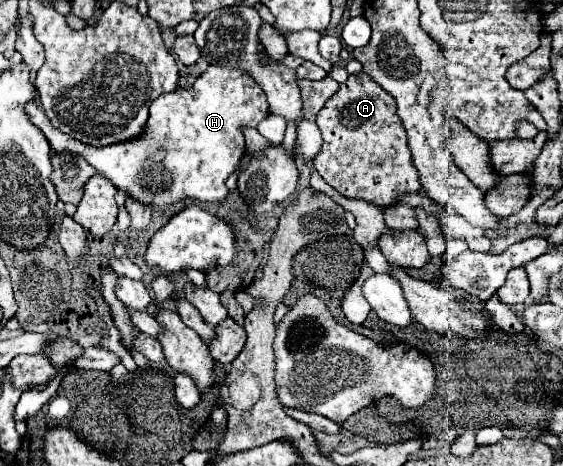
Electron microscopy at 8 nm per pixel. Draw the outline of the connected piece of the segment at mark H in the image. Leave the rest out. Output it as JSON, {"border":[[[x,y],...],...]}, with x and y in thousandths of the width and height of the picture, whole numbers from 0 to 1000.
{"border":[[[382,135],[350,165],[339,191],[314,187],[307,200],[282,204],[265,234],[254,285],[229,303],[187,315],[155,311],[98,277],[66,212],[48,217],[44,238],[55,264],[76,281],[98,328],[151,337],[208,406],[250,440],[282,453],[318,431],[393,436],[403,423],[400,384],[435,333],[432,273],[453,273],[478,247],[471,195],[435,148],[407,148]]]}

